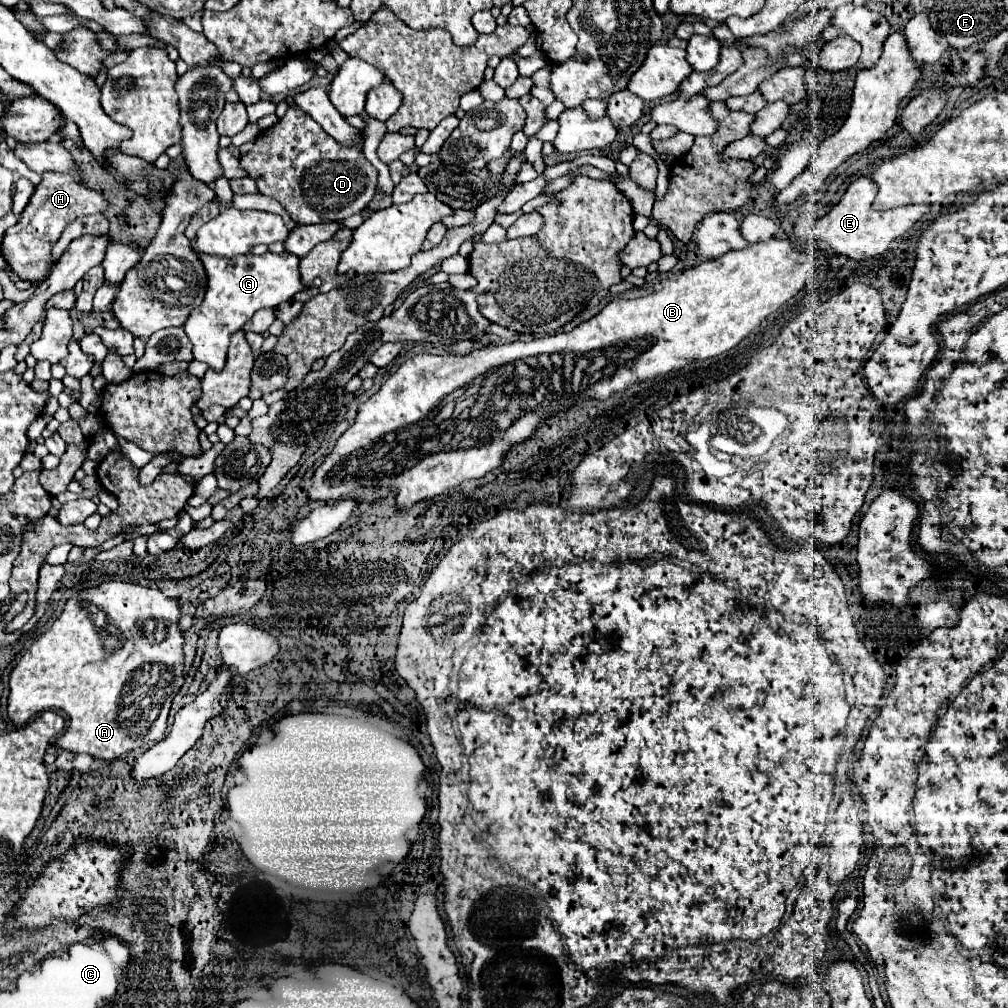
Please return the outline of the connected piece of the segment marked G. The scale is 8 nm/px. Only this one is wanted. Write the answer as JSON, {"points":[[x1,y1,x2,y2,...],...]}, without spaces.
{"points":[[265,252,261,256,241,254,239,258,199,254,199,258,207,270,209,286,205,292,205,300,191,312,183,328,193,344,193,358,213,370,223,370,229,336,241,330,257,310,277,308,281,302,291,300,299,290,303,290,299,276,299,258,291,252]]}

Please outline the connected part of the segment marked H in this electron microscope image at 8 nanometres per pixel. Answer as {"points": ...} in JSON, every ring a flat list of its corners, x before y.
{"points":[[47,172,41,176,41,182,37,184,29,204,25,206,19,222,7,230,1,242,1,254,5,262,9,264,9,272,17,276,19,280,41,280,47,276,51,268,51,248,55,242,61,238,63,230,67,224,71,224,75,218,85,216,85,214,99,214,109,208,107,198,83,186,81,182,57,174,57,172]]}

